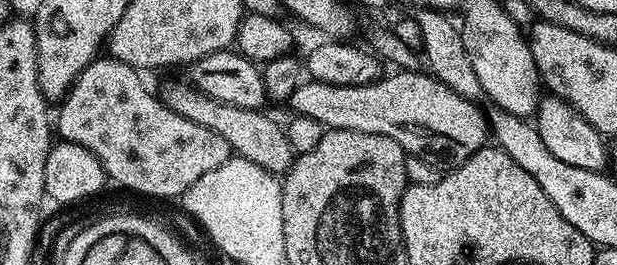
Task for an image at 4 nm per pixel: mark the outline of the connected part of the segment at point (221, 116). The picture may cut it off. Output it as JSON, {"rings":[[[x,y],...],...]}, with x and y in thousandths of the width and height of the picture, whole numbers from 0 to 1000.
{"rings":[[[277,309],[261,343],[264,389],[276,415],[287,423],[287,438],[300,438],[300,453],[313,453],[313,468],[326,468],[326,483],[339,483],[357,506],[386,592],[429,634],[438,657],[464,660],[481,585],[468,543],[464,487],[457,472],[451,475],[436,434],[426,430],[425,411],[399,415],[345,377],[321,325],[303,309]]]}

